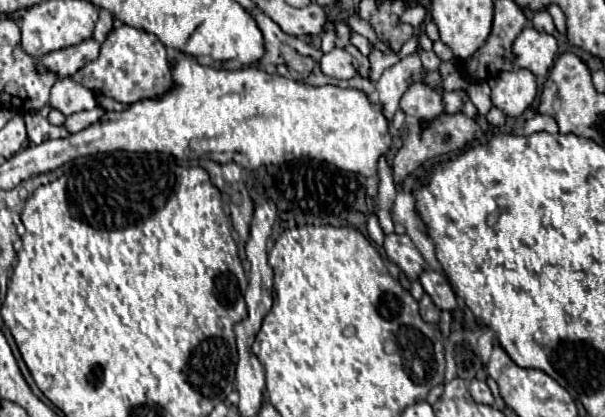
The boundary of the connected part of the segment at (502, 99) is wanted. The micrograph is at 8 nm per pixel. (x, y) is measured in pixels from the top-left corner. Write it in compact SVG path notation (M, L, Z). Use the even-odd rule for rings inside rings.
M527 69L501 71L495 79L489 81L489 85L493 105L509 117L521 115L537 95L535 75Z

